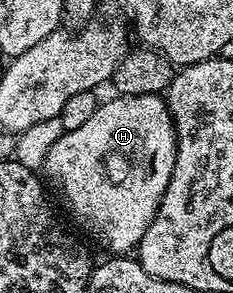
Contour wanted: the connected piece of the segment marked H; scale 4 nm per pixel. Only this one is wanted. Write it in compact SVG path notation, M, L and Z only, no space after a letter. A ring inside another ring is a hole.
M115 95L108 103L100 102L85 125L64 131L57 145L49 149L42 174L50 190L55 190L63 198L72 217L83 223L84 229L107 253L131 253L138 248L141 237L145 237L145 229L149 229L157 213L161 197L169 185L169 177L173 177L176 157L175 123L166 98L163 95Z

